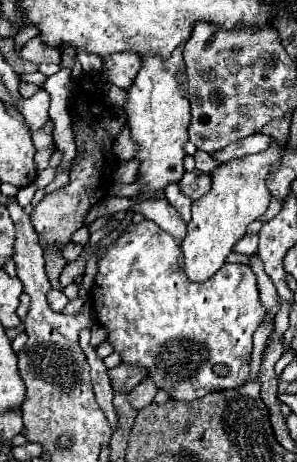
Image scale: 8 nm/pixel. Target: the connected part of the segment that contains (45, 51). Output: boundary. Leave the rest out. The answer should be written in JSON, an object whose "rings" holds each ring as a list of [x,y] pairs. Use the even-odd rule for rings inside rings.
{"rings":[[[40,37],[30,39],[24,45],[24,49],[20,51],[20,55],[22,55],[24,61],[30,61],[34,65],[60,63],[60,49],[54,49],[54,47],[48,47],[48,45],[40,45]]]}

